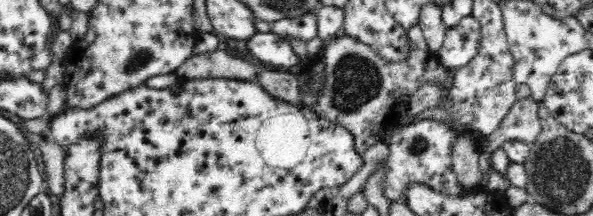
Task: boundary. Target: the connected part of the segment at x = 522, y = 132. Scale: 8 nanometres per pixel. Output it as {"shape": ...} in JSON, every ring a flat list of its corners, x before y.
{"shape":[[534,98,517,99,508,115,500,121,498,129,488,135,484,142,484,154,490,154,494,149,510,140,518,140,529,145,540,136,541,125,538,118,538,105]]}

